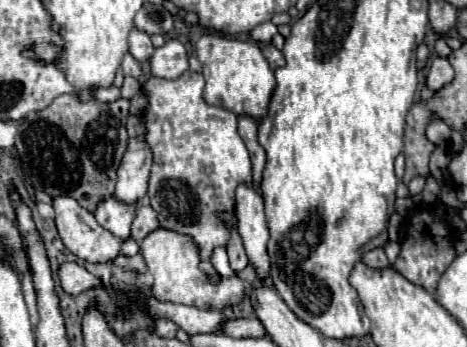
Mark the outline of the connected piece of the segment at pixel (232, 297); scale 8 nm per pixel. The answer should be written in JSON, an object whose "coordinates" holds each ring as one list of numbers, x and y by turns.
{"coordinates":[[155,229,151,231,141,247,147,269,153,275,153,297,159,301,193,305,199,309,225,309,237,305,243,299,245,285,239,277,221,277,217,283,209,279,209,275,201,269,201,255,191,237,181,233,173,233,171,229]]}

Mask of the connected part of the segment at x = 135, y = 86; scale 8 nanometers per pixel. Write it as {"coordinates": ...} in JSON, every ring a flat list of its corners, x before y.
{"coordinates":[[125,77,125,81,123,81,121,87,121,97,131,99,131,97,133,97,135,93,139,93,139,91,141,91,141,83,135,81,135,79,131,79,131,77]]}

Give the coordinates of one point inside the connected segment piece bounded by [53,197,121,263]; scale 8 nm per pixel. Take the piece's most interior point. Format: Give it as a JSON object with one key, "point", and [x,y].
{"point":[78,228]}

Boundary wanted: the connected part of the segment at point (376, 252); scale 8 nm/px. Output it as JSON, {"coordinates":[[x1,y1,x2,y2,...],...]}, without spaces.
{"coordinates":[[383,247,373,249,373,251,367,251,367,253,363,255,363,263,365,263,365,265,369,265,371,269,385,269,385,267,389,267,389,265,391,265,391,263,389,263,389,259,385,257]]}

